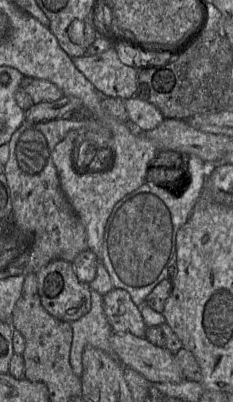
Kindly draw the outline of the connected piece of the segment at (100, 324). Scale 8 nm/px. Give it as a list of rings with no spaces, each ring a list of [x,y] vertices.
[[[91,290],[90,311],[80,319],[71,322],[71,326],[73,338],[69,361],[76,375],[82,374],[82,355],[86,346],[100,349],[118,360],[109,343],[113,331],[104,314],[103,296],[98,292]]]

